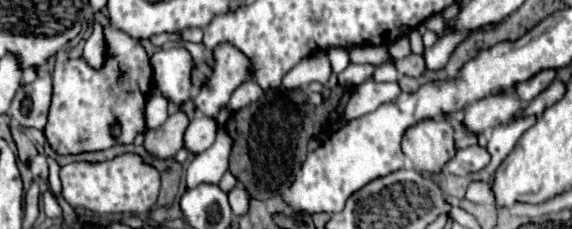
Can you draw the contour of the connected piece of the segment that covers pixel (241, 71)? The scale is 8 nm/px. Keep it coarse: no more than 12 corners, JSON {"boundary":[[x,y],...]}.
{"boundary":[[232,45],[214,51],[210,81],[194,105],[210,119],[250,79],[248,59]]}

